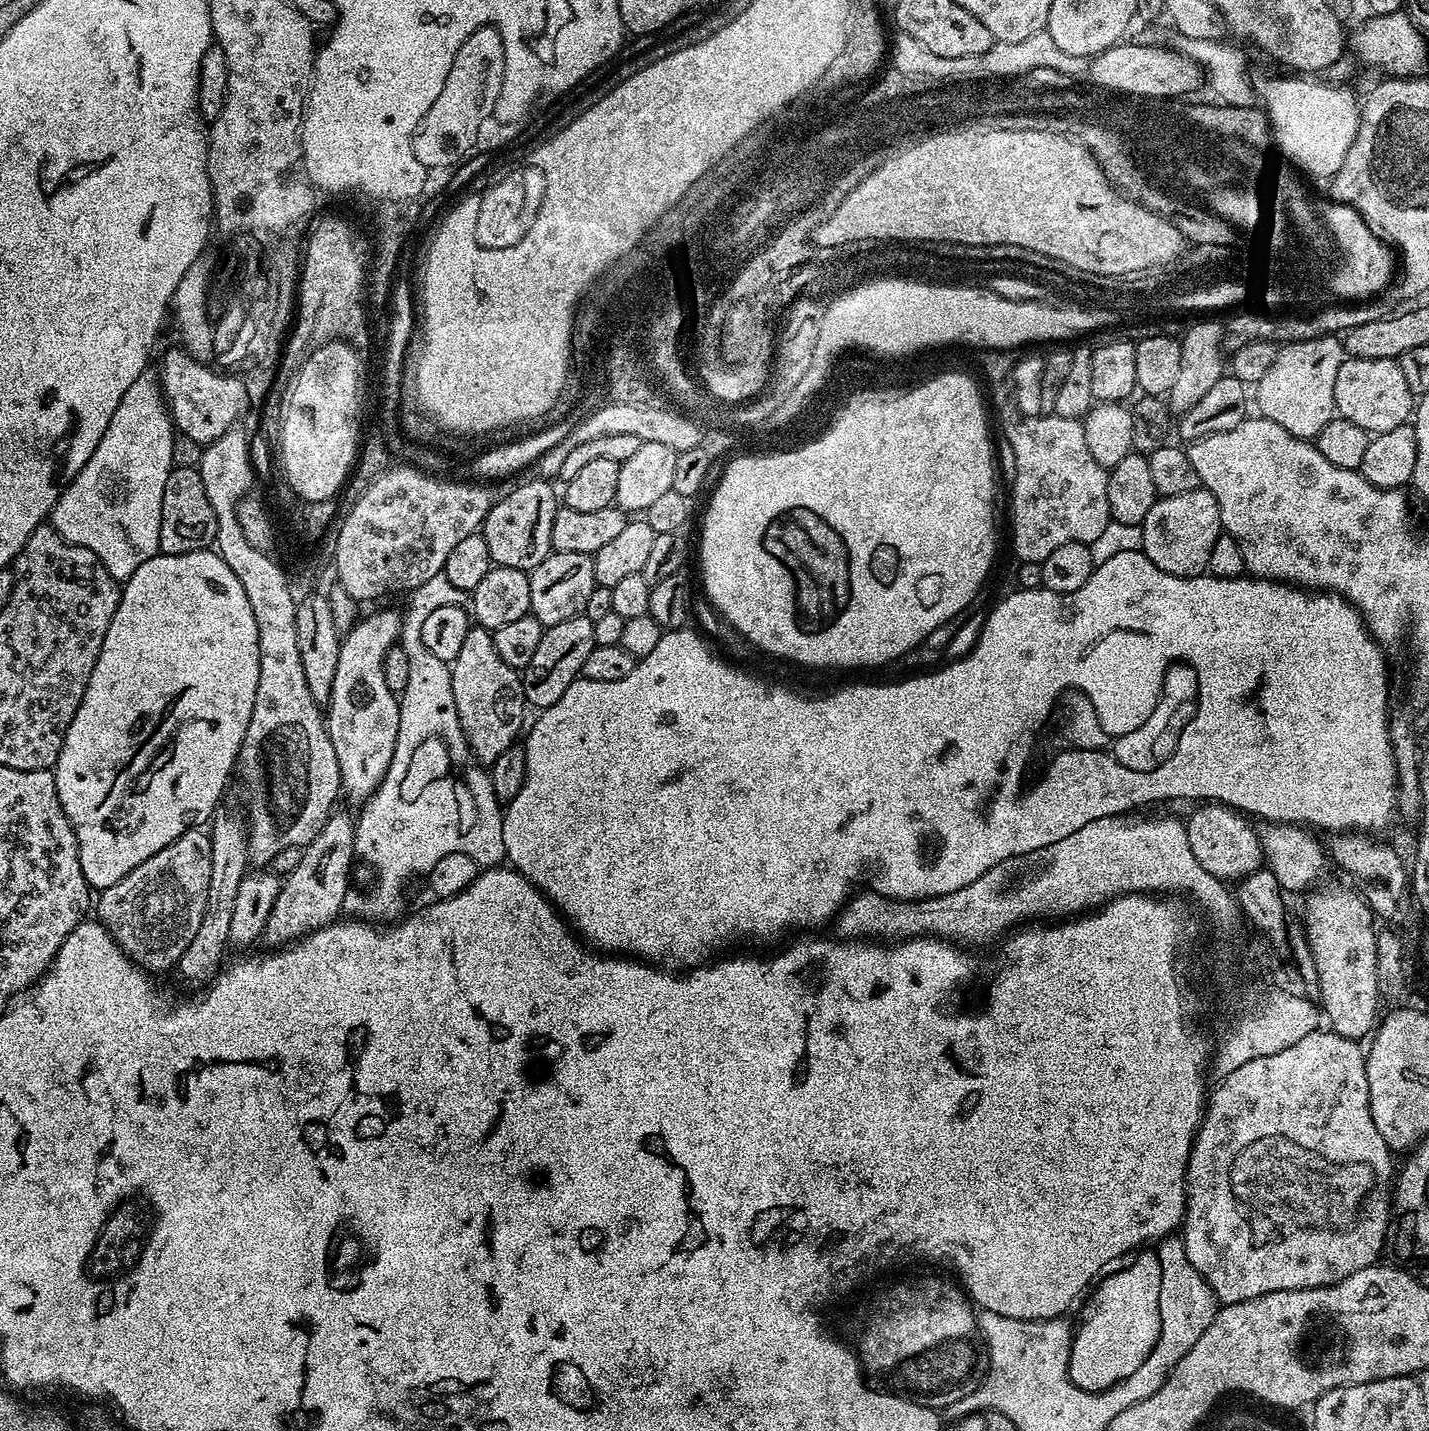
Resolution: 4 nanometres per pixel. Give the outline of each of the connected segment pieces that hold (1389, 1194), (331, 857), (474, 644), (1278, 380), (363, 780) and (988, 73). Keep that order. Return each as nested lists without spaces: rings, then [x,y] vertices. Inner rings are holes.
[[[1317,1030],[1306,1034],[1287,1050],[1278,1050],[1266,1058],[1254,1058],[1246,1066],[1238,1066],[1234,1074],[1223,1077],[1216,1089],[1211,1089],[1206,1100],[1200,1129],[1196,1131],[1196,1141],[1192,1144],[1188,1169],[1184,1179],[1184,1192],[1188,1195],[1184,1203],[1184,1223],[1182,1239],[1184,1253],[1202,1274],[1202,1278],[1212,1287],[1221,1305],[1246,1302],[1250,1298],[1262,1298],[1262,1294],[1274,1294],[1278,1290],[1302,1290],[1330,1286],[1366,1270],[1366,1266],[1381,1259],[1384,1239],[1388,1236],[1388,1219],[1394,1216],[1394,1153],[1382,1142],[1382,1134],[1374,1127],[1370,1114],[1370,1086],[1366,1086],[1365,1049],[1355,1040],[1342,1038],[1331,1030]]]
[[[341,810],[333,811],[332,815],[328,817],[326,826],[322,826],[322,830],[315,838],[308,843],[303,849],[302,860],[298,863],[298,866],[294,868],[293,872],[283,877],[280,889],[278,890],[278,898],[274,898],[274,906],[270,910],[270,918],[266,918],[266,926],[264,927],[264,935],[262,937],[263,943],[268,943],[268,946],[287,946],[302,936],[308,935],[310,932],[317,932],[319,928],[325,928],[326,925],[335,923],[337,918],[341,915],[340,912],[344,908],[344,899],[348,896],[348,875],[352,872],[352,860],[356,856],[354,850],[354,838],[356,837],[356,820],[354,816],[351,816],[348,812],[340,812]]]
[[[479,626],[469,627],[466,642],[462,642],[462,650],[458,650],[458,658],[451,661],[450,667],[454,706],[458,710],[458,722],[462,726],[464,737],[472,747],[472,755],[477,761],[491,766],[498,754],[502,754],[502,750],[517,743],[525,727],[526,701],[521,673],[502,662],[498,650],[494,650],[492,633]]]
[[[1332,334],[1283,345],[1270,370],[1254,386],[1259,415],[1278,422],[1282,430],[1288,430],[1299,440],[1315,441],[1322,426],[1336,416],[1334,381],[1338,378],[1338,366],[1342,366],[1345,358],[1343,343]]]
[[[384,608],[381,612],[372,612],[368,617],[357,619],[352,628],[343,633],[340,642],[340,653],[338,654],[338,667],[334,673],[334,690],[330,690],[330,698],[326,705],[326,723],[328,725],[328,737],[334,746],[334,754],[338,758],[338,766],[340,767],[340,786],[343,795],[349,796],[357,806],[363,805],[369,798],[376,793],[376,787],[382,782],[382,778],[386,774],[386,770],[390,766],[390,758],[394,758],[394,742],[398,738],[398,726],[400,725],[400,702],[397,693],[390,690],[390,686],[386,686],[386,676],[382,674],[382,666],[384,659],[390,649],[394,647],[400,640],[402,616],[398,611],[392,608]]]
[[[1045,30],[1038,34],[1030,34],[1023,42],[993,42],[986,54],[978,54],[974,58],[941,58],[922,46],[910,34],[900,32],[897,35],[896,45],[892,48],[894,68],[911,78],[925,76],[928,80],[968,80],[966,82],[988,82],[995,76],[1011,78],[1026,74],[1032,70],[1057,70],[1073,72],[1084,76],[1089,71],[1090,64],[1085,57],[1066,54],[1054,43],[1054,38]]]

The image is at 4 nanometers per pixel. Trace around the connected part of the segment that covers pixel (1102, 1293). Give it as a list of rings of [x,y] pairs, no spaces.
[[[1123,1270],[1111,1272],[1091,1289],[1092,1297],[1083,1301],[1085,1304],[1080,1312],[1080,1325],[1075,1325],[1072,1333],[1068,1373],[1074,1386],[1082,1386],[1082,1390],[1087,1390],[1090,1394],[1117,1388],[1128,1377],[1128,1351],[1136,1352],[1143,1346],[1144,1335],[1147,1334],[1150,1324],[1144,1315],[1138,1318],[1130,1310],[1128,1275]]]

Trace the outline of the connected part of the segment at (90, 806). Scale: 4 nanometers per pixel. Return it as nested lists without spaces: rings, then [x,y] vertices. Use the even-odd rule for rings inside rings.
[[[215,550],[191,552],[190,554],[174,554],[151,556],[128,580],[123,581],[120,589],[118,610],[114,610],[114,618],[106,630],[106,638],[102,642],[102,650],[98,654],[98,662],[94,662],[94,670],[90,674],[90,682],[82,694],[82,702],[66,730],[66,738],[62,742],[62,750],[56,759],[56,785],[58,798],[64,807],[66,818],[70,818],[72,827],[76,829],[76,841],[80,844],[80,861],[82,874],[86,878],[89,889],[103,890],[114,886],[130,870],[142,866],[146,858],[154,858],[158,850],[166,850],[170,842],[174,842],[189,828],[204,826],[211,821],[218,811],[216,803],[228,784],[228,775],[233,775],[240,758],[240,744],[246,738],[246,726],[250,726],[250,714],[254,710],[254,694],[258,690],[258,622],[254,622],[254,610],[250,610],[250,601],[246,599],[246,590],[242,590],[242,582],[238,582],[234,570],[226,566],[220,553]]]

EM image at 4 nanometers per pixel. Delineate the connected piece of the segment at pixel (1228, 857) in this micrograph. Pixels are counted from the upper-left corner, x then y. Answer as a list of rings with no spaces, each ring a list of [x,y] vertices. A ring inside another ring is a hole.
[[[1204,802],[1197,808],[1200,809],[1192,817],[1187,817],[1186,823],[1190,850],[1194,850],[1194,858],[1198,858],[1203,868],[1225,882],[1239,882],[1243,876],[1249,876],[1261,867],[1262,857],[1256,828],[1248,825],[1249,821],[1241,813],[1215,802]]]

